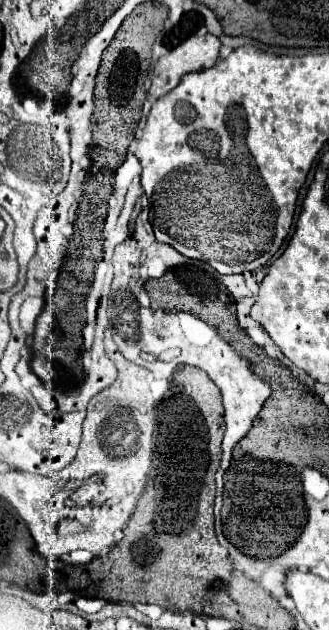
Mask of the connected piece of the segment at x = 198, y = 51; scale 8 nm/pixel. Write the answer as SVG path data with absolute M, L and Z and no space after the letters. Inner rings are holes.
M207 33L207 35L191 35L183 43L179 43L175 49L171 49L167 55L163 55L157 65L153 67L153 79L151 79L151 93L155 99L167 95L185 73L191 71L203 71L217 63L219 59L219 37Z

